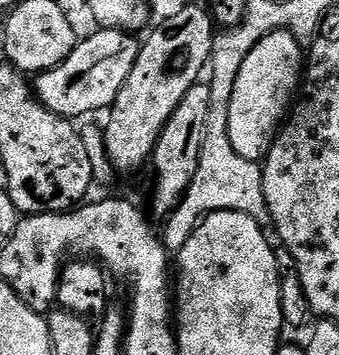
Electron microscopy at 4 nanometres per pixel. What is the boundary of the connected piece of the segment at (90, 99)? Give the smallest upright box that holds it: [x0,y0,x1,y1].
[32,29,139,121]

